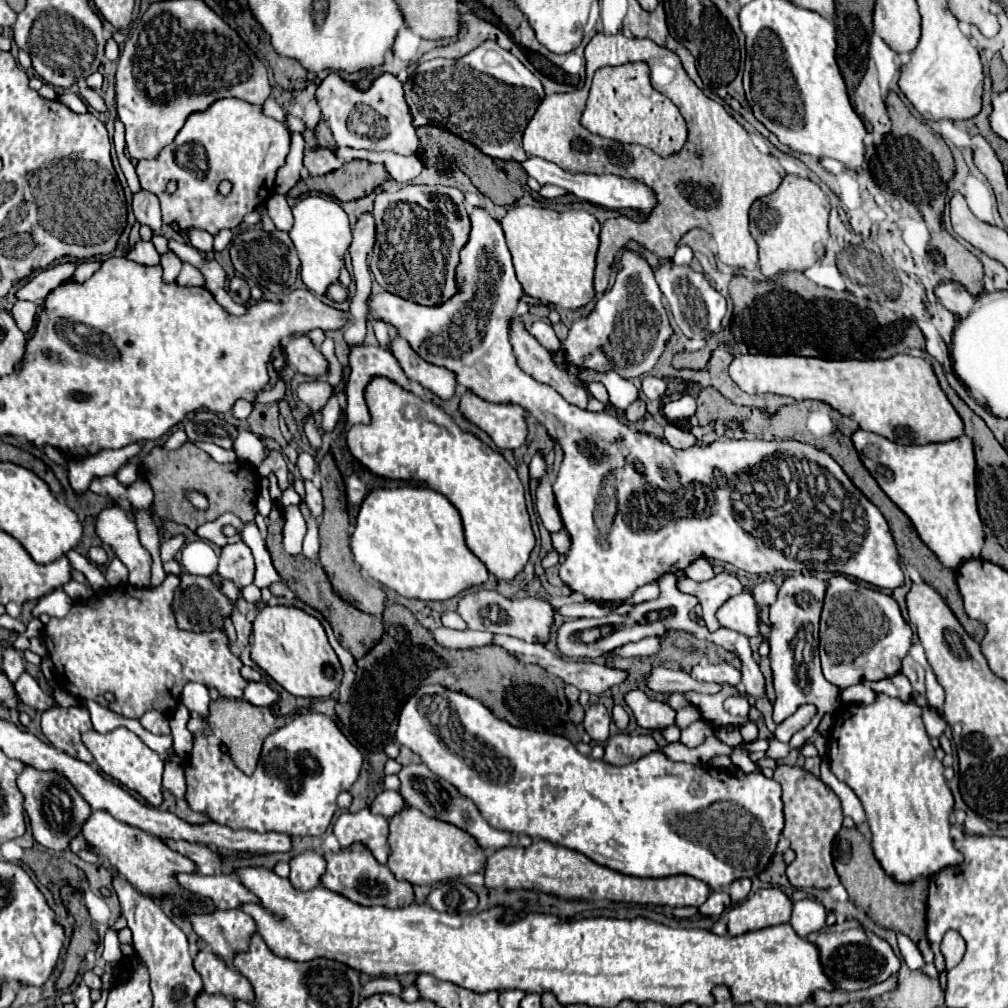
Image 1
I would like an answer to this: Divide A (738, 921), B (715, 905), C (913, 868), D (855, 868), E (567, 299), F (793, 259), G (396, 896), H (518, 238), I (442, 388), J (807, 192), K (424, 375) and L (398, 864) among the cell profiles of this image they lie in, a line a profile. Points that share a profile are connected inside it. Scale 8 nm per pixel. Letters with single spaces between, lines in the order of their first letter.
A
B
C
D
E H
F J
G
I K
L

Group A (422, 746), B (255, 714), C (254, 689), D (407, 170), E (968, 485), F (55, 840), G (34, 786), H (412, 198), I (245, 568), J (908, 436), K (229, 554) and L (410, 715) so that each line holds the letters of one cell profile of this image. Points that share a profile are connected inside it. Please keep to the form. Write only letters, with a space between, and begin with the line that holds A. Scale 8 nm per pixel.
A L
B
C
D
E
F G
H
I K
J

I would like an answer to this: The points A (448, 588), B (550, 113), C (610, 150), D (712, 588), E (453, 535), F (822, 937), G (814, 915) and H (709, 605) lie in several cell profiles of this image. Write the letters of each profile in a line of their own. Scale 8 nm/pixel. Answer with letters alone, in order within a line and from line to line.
A E
B C
D H
F
G

